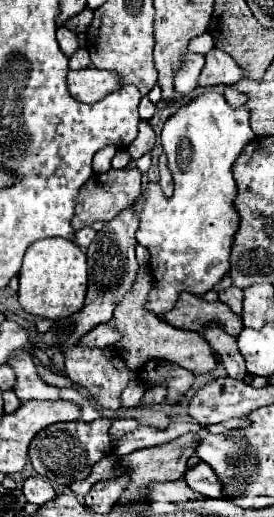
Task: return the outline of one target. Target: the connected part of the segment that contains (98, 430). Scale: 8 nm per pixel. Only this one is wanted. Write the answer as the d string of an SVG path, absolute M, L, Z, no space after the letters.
M101 418L91 424L83 422L59 422L53 424L49 430L41 430L31 446L29 446L29 458L35 468L35 472L49 482L55 484L71 484L75 480L83 480L91 474L91 468L95 462L99 462L103 456L111 454L111 438L109 438L109 426L111 420Z

